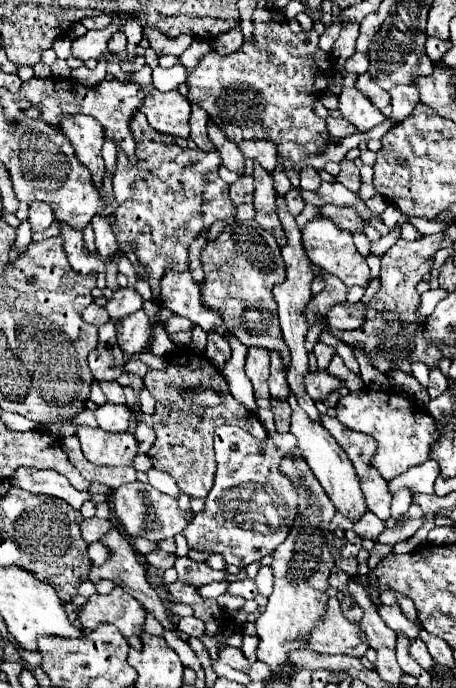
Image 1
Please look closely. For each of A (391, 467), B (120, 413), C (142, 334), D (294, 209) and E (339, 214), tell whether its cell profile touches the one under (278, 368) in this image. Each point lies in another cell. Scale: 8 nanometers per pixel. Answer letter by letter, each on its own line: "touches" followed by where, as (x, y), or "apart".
A: apart
B: apart
C: apart
D: apart
E: apart

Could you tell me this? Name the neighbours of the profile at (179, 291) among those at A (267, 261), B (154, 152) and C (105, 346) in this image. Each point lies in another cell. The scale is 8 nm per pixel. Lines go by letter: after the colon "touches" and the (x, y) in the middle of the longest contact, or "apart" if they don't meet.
A: touches (213, 310)
B: touches (164, 276)
C: apart

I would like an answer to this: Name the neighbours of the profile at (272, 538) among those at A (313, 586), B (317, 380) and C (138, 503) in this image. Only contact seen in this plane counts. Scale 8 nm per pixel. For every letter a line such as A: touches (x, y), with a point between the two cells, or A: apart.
A: touches (297, 497)
B: apart
C: touches (187, 523)

